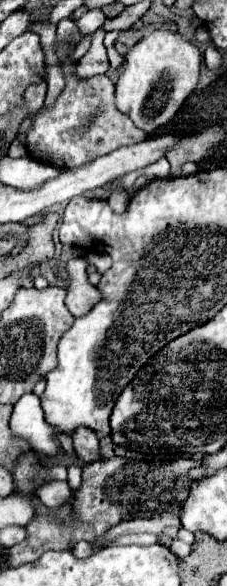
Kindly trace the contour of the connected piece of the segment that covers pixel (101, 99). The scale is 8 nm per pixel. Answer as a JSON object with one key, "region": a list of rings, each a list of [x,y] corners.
{"region":[[[61,63],[61,67],[65,71],[67,85],[61,91],[61,95],[57,97],[57,103],[51,109],[43,109],[43,111],[39,111],[35,115],[29,115],[29,117],[33,117],[33,127],[27,133],[27,147],[29,147],[27,151],[29,151],[31,157],[35,157],[37,161],[43,161],[43,163],[51,163],[51,165],[55,165],[59,169],[69,169],[69,167],[81,167],[81,165],[93,161],[99,155],[115,151],[121,145],[133,145],[133,143],[141,143],[141,141],[147,139],[145,131],[137,129],[133,125],[133,121],[129,121],[127,115],[117,111],[117,107],[115,107],[115,85],[113,85],[113,81],[109,77],[97,75],[97,77],[81,81],[81,79],[77,79],[73,75],[75,63]]]}

